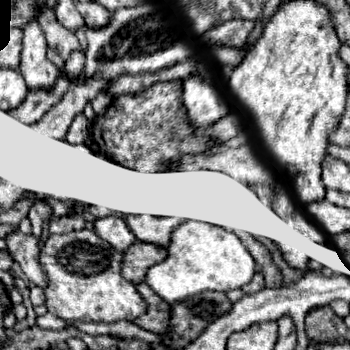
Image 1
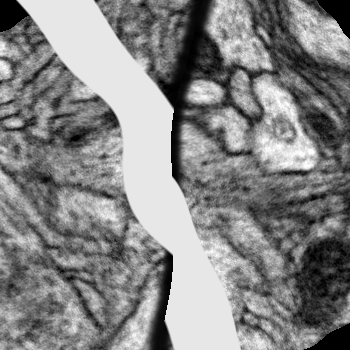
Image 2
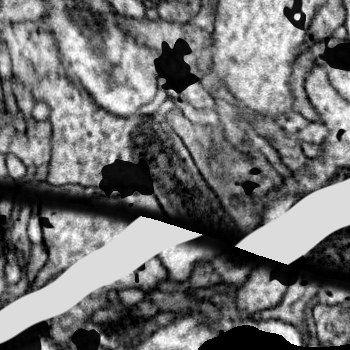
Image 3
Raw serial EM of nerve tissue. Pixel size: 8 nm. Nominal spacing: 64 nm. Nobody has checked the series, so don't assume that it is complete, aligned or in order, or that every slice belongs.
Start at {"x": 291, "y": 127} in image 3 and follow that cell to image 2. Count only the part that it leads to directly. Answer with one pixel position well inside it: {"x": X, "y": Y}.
{"x": 256, "y": 302}

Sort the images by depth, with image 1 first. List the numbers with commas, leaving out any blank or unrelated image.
1, 2, 3

